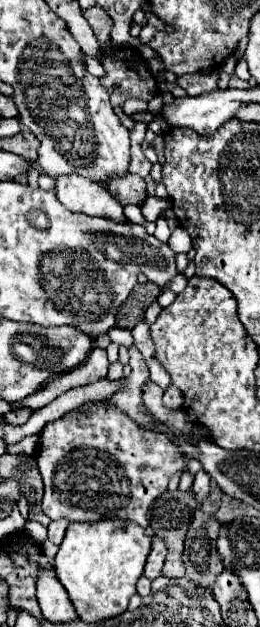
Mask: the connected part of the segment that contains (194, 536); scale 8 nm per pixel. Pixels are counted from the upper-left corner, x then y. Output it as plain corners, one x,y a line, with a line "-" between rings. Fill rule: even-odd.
197,509
185,539
185,553
183,553
183,563
187,569
185,575
207,591
213,589
217,575
223,571
223,563
215,545
219,527
221,525
217,519

